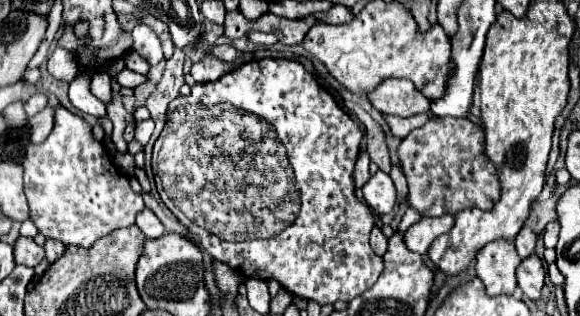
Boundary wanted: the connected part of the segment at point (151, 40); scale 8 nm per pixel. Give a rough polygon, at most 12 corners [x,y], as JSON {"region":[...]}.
{"region":[[148,25],[132,31],[134,51],[150,65],[162,61],[160,39]]}

